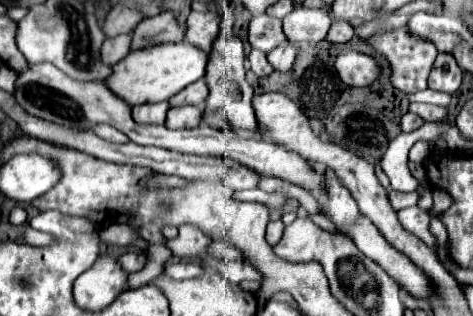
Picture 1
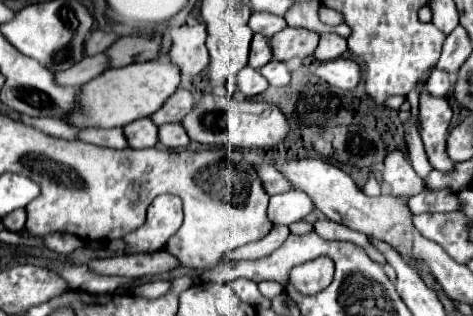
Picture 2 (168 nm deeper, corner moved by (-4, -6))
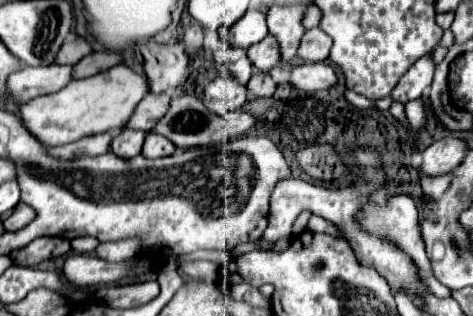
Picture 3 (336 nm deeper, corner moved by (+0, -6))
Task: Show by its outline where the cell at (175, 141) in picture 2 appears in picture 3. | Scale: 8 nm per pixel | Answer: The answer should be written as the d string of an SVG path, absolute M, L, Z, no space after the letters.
M151 132L145 136L141 156L145 156L145 158L165 158L165 156L171 156L173 152L175 152L175 146L173 146L173 142L167 142L167 138L163 138L159 134L151 134Z

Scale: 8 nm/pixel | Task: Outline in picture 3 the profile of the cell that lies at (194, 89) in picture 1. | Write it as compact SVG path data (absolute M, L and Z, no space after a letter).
M147 94L139 106L135 108L135 112L131 114L129 122L125 124L125 128L131 128L131 130L143 130L143 132L149 132L155 122L159 118L163 118L163 114L167 112L167 106L169 106L169 96L167 94Z

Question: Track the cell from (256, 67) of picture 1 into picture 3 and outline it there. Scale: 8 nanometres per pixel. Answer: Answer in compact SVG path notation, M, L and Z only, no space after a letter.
M215 78L205 86L203 104L215 114L227 114L239 110L247 102L247 88L233 78Z

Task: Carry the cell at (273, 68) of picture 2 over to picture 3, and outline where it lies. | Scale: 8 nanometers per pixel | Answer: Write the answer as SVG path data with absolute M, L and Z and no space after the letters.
M255 74L245 86L253 98L269 98L277 88L277 84L271 80L269 74Z

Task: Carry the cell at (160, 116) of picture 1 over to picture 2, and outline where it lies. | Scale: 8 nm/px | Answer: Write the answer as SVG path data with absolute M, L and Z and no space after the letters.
M151 118L135 120L127 124L123 130L129 146L133 148L151 148L151 146L157 146L159 142L159 128Z

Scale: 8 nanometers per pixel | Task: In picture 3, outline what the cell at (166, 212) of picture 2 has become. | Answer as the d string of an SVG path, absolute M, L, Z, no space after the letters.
M123 240L123 242L103 242L97 246L97 256L107 262L123 262L131 260L141 252L139 240Z

